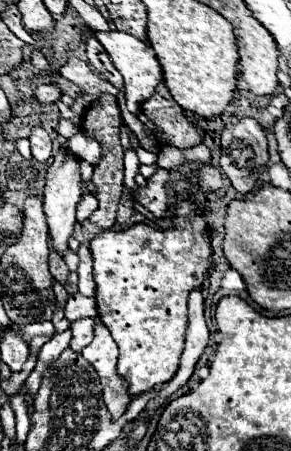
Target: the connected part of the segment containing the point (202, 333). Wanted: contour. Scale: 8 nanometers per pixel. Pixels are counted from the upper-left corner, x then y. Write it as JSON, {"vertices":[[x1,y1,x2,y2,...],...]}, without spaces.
{"vertices":[[192,290,190,298,188,298,188,334,186,334,186,348,184,354,180,358,180,368,178,374,166,382,162,386,162,392,158,392,158,396,154,400,148,402,146,412,152,414,170,394,174,394,180,386,184,386,188,382,188,378,194,372,194,364,200,358,200,354,204,352,204,348,208,346,208,326,204,320,204,298,200,294,200,290]]}

